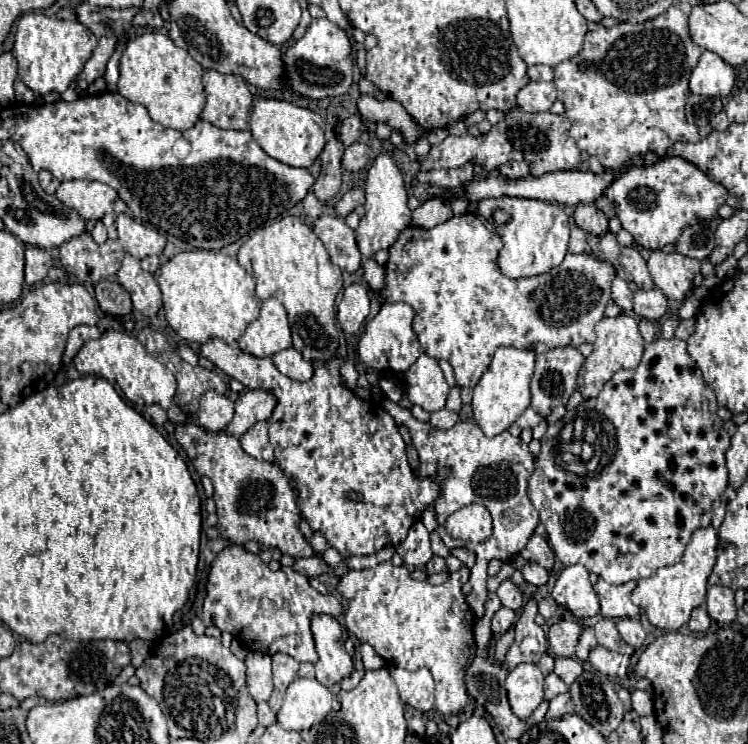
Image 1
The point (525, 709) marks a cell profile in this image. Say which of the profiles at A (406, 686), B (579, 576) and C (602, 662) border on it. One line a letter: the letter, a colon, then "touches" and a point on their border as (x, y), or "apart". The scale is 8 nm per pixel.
A: apart
B: apart
C: apart

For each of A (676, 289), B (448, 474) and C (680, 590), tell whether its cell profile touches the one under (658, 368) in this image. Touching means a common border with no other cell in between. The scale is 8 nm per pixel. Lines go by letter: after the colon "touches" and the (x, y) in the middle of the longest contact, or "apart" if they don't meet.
A: apart
B: touches (528, 494)
C: touches (681, 555)

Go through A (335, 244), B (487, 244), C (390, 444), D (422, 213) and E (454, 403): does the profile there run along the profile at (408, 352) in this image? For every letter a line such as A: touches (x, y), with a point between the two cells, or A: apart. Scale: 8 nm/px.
A: apart
B: touches (413, 318)
C: apart
D: apart
E: apart

